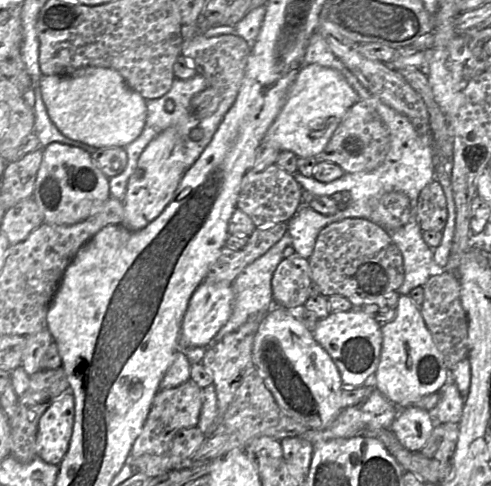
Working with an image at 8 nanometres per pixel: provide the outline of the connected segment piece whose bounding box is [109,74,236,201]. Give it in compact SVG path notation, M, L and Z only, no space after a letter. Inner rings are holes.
M196 74L187 80L179 80L175 78L172 82L171 88L165 95L157 99L146 100L147 116L144 128L141 134L134 141L124 147L124 150L127 154L127 164L125 169L119 175L109 178L110 197L123 201L126 195L128 180L135 169L138 158L142 151L151 140L153 140L158 134L169 127L174 127L177 130L178 137L180 138L184 156L184 172L194 164L207 144L211 141L222 118L236 100L236 95L231 95L230 97L223 98L213 114L203 118L202 120L199 120L191 110L190 101L195 94L202 92L207 87L208 83L206 79L200 74ZM196 127L203 131L203 137L200 140L194 141L190 137L190 132Z

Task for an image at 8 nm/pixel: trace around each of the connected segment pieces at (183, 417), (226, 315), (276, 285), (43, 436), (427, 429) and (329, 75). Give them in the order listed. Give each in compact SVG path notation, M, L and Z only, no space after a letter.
M191 379L155 395L150 411L140 435L136 438L130 452L130 459L144 454L163 456L167 454L175 434L182 429L196 427L203 403L202 389Z
M203 281L191 296L183 317L179 336L179 348L210 346L212 339L230 318L233 300L234 292L231 285L214 285Z
M297 252L283 258L272 278L274 306L287 310L303 306L309 298L311 282L311 269L307 259Z
M71 392L56 399L38 423L36 453L44 462L60 465L73 432L75 400Z
M409 406L399 409L389 429L403 447L411 452L419 452L428 442L435 423L432 412Z
M319 64L302 66L290 86L280 113L267 130L261 143L274 146L280 151L291 151L297 157L315 157L324 150L347 111L358 101L357 92L340 71Z

